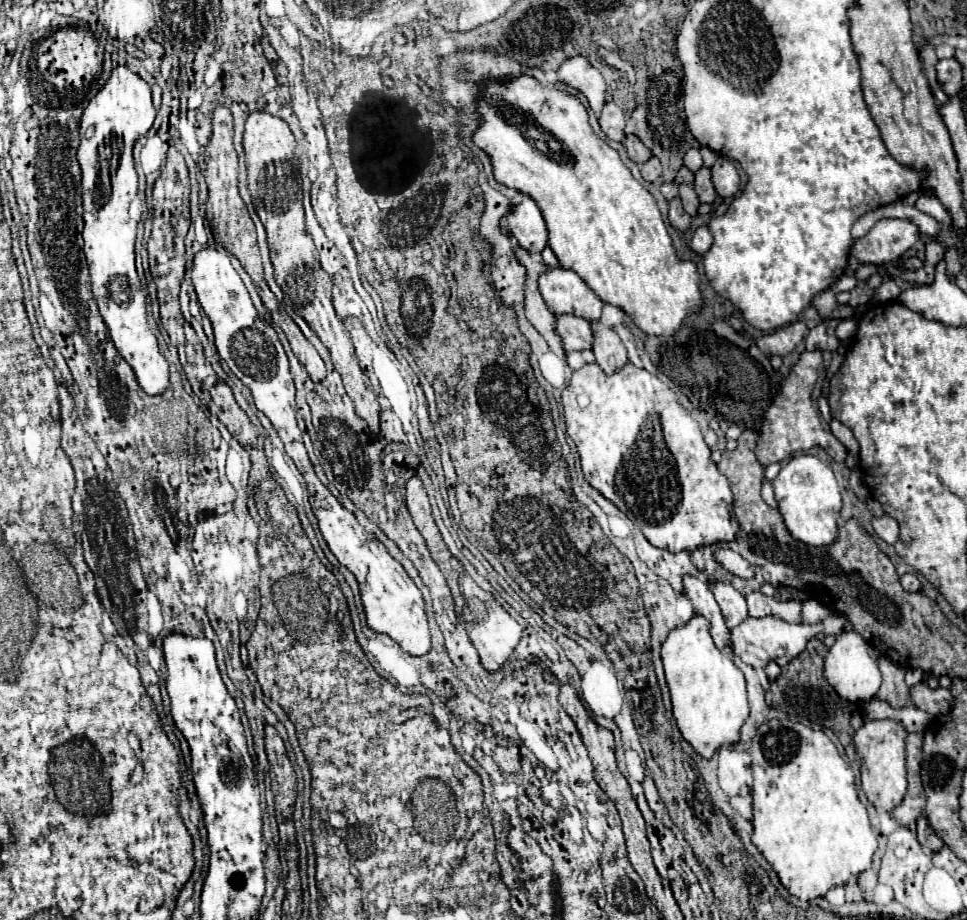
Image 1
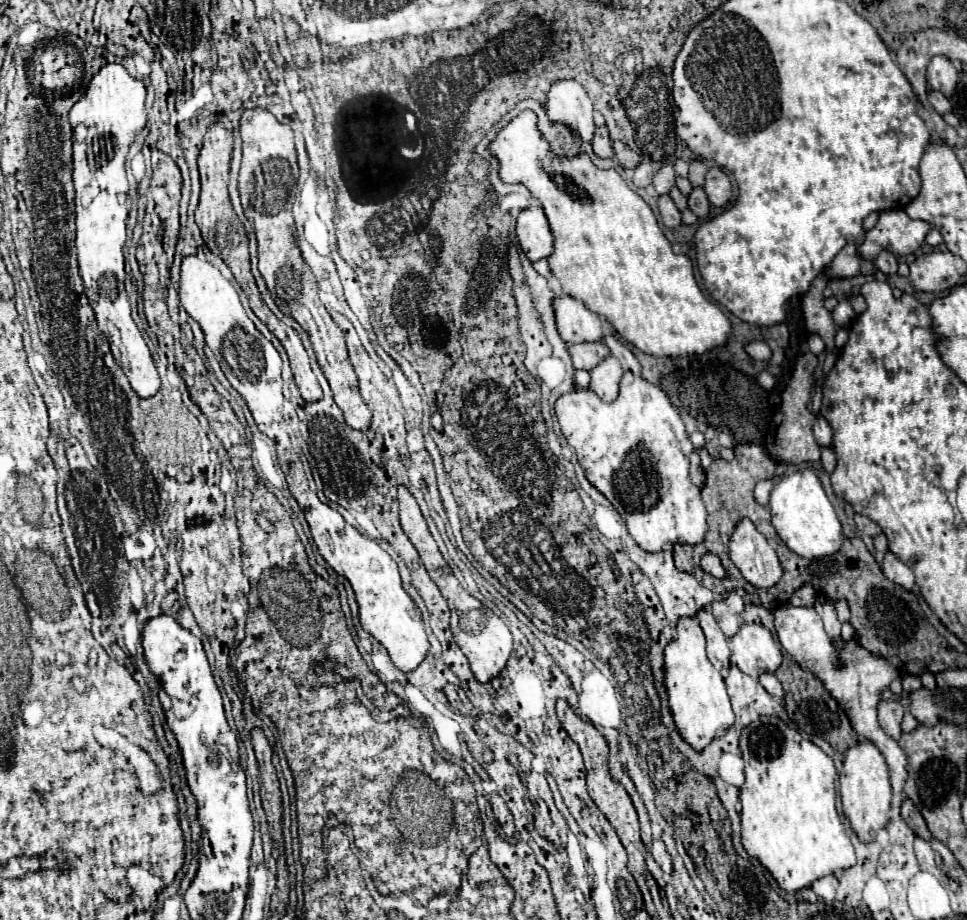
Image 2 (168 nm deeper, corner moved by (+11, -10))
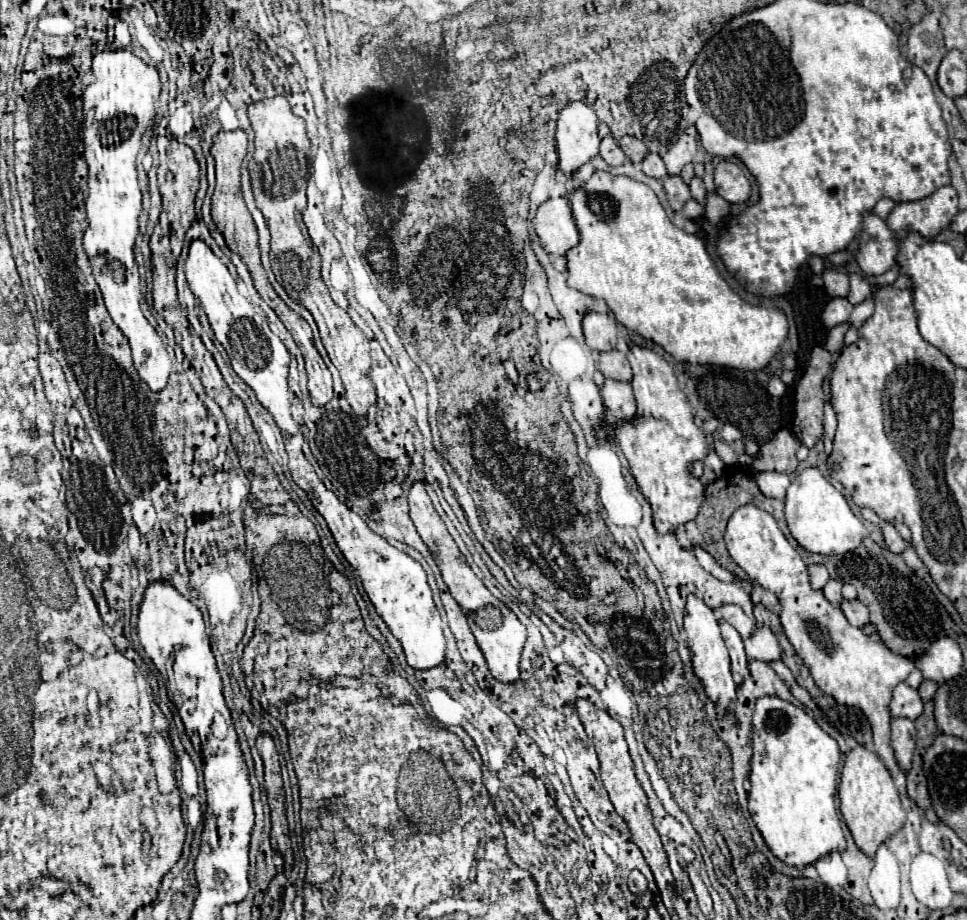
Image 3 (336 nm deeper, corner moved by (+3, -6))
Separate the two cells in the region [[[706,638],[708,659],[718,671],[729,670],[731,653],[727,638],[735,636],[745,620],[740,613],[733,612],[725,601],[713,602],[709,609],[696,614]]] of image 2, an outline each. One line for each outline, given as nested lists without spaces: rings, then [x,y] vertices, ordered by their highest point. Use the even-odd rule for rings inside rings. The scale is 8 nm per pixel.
[[[725,601],[713,602],[709,610],[727,638],[735,636],[745,623],[740,613],[733,612]]]
[[[702,609],[696,614],[706,638],[708,659],[718,671],[729,670],[731,667],[731,653],[727,644],[727,637],[716,622],[709,609]]]

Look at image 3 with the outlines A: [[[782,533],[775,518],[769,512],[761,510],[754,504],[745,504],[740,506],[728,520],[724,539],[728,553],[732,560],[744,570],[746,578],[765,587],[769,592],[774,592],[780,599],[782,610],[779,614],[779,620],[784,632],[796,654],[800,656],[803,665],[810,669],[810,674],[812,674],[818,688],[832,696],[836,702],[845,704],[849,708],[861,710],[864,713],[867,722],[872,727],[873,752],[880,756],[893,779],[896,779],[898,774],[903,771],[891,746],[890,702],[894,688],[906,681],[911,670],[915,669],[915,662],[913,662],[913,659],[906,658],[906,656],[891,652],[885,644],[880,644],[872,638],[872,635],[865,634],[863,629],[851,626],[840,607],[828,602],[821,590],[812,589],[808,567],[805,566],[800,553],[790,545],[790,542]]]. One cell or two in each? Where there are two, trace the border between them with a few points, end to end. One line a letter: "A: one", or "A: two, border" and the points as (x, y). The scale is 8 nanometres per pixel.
A: one

